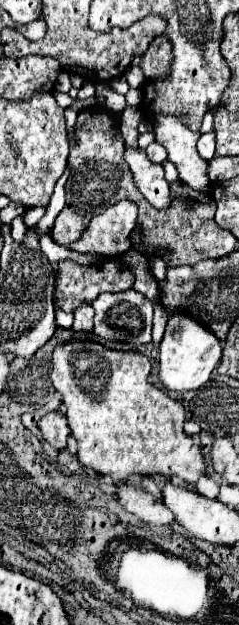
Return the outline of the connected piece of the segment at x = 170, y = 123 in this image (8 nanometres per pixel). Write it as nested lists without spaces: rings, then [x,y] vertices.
[[[157,116],[153,126],[157,128],[157,142],[165,146],[169,160],[177,166],[179,180],[197,192],[205,192],[211,186],[207,174],[209,162],[203,160],[195,148],[199,134],[189,132],[189,128],[173,120],[173,116]]]

